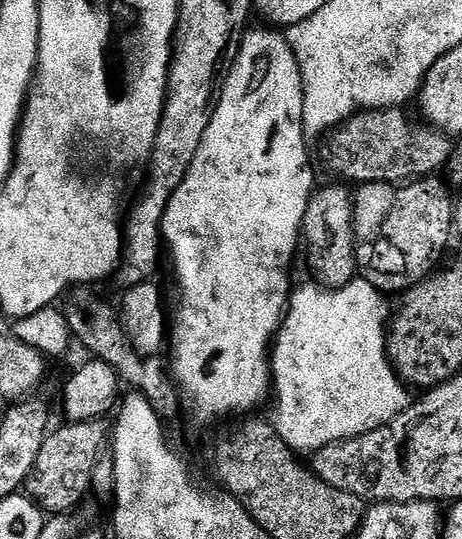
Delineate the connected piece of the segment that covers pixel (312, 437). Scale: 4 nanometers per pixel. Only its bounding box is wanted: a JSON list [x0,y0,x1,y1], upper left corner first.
[270,279,412,455]

